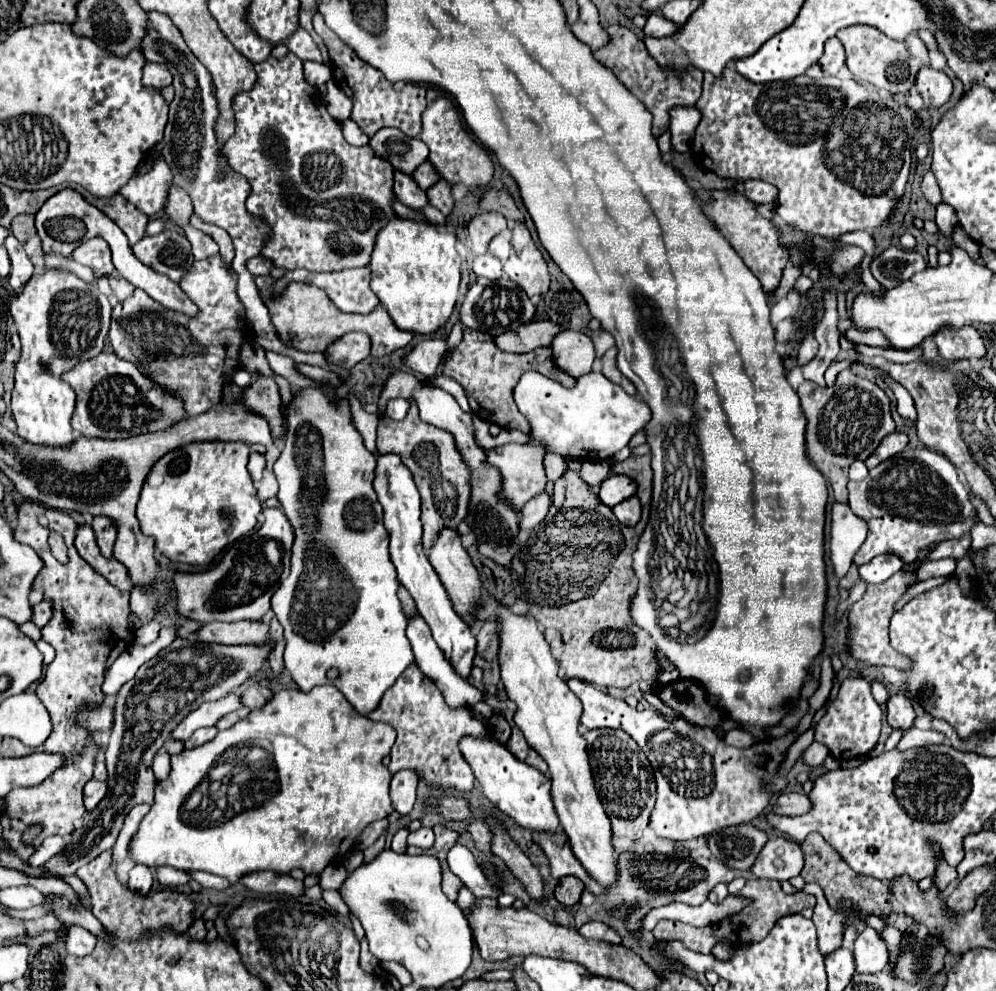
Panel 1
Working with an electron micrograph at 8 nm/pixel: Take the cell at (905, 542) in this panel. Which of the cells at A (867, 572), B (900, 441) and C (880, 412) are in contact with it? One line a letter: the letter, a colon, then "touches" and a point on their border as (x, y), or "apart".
A: touches (884, 553)
B: touches (888, 458)
C: touches (847, 491)

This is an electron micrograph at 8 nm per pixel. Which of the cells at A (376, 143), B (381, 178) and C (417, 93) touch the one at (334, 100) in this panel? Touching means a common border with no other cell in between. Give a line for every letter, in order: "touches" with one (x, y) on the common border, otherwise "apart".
A: apart
B: touches (328, 111)
C: touches (346, 94)

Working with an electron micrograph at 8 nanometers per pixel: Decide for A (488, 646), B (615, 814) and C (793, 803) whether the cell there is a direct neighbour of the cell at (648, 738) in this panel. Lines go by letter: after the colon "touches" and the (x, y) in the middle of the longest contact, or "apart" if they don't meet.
A: apart
B: touches (642, 752)
C: touches (774, 797)

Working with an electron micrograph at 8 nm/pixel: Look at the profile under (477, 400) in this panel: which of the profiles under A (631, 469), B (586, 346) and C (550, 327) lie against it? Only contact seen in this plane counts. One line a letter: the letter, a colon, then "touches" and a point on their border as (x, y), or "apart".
A: apart
B: touches (557, 366)
C: touches (516, 352)

